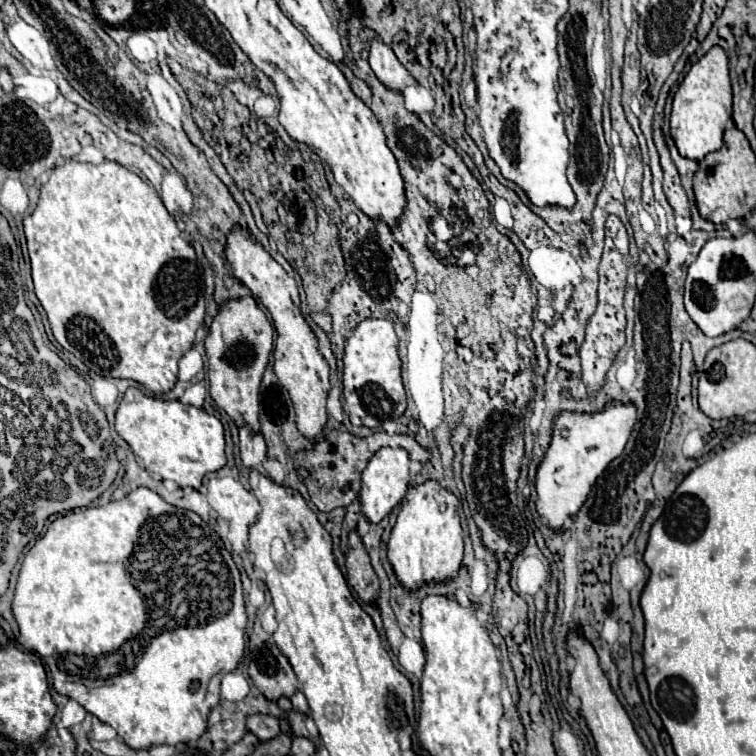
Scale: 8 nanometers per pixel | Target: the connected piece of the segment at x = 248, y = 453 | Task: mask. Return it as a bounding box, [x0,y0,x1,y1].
[239,425,267,473]

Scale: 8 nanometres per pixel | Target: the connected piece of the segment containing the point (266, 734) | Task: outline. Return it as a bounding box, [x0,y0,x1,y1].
[247,715,281,741]

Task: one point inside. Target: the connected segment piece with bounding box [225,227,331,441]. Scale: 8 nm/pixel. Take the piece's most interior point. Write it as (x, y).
(301, 368)

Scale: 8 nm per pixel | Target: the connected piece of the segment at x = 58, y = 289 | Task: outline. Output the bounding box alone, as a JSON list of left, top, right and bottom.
[23,161,205,393]

